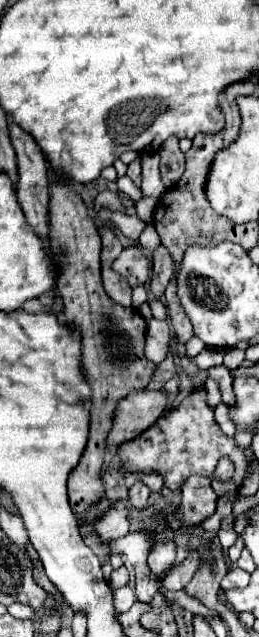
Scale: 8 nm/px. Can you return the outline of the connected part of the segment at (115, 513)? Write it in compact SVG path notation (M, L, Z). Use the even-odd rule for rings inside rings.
M117 502L113 504L107 514L97 520L93 524L93 528L99 532L99 536L105 540L105 542L111 542L115 538L121 538L129 532L129 514L127 514L127 506L125 502Z

